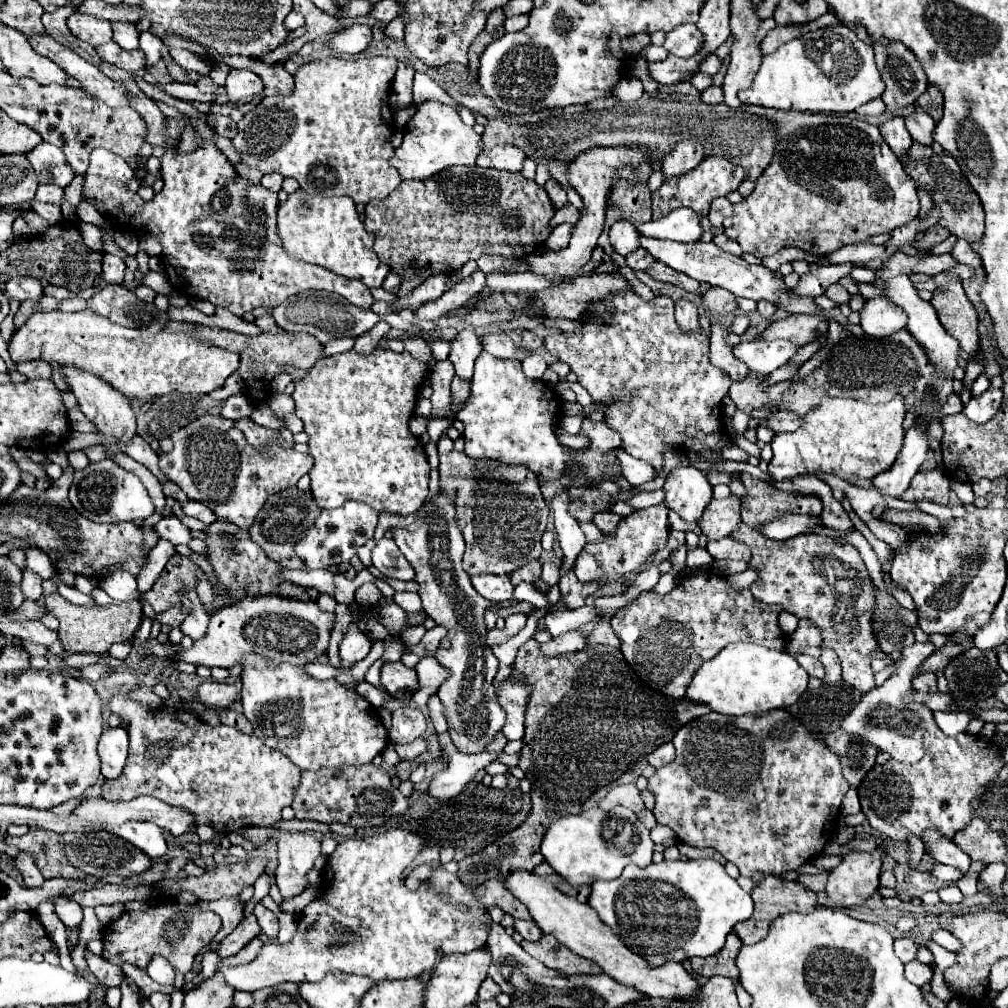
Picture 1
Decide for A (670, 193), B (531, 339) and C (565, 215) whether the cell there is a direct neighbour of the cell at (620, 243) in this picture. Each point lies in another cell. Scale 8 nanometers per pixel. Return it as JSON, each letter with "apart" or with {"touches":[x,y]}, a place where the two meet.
{"A":"apart","B":"apart","C":"apart"}

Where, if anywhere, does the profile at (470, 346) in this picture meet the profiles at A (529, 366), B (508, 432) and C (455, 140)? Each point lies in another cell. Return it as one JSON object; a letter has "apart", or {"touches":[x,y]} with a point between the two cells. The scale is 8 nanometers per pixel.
{"A":"apart","B":{"touches":[474,363]},"C":"apart"}

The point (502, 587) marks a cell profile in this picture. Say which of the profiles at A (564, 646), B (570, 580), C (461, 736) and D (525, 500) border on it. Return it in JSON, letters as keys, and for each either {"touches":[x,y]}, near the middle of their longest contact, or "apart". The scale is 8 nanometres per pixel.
{"A":"apart","B":"apart","C":{"touches":[478,592]},"D":{"touches":[490,573]}}

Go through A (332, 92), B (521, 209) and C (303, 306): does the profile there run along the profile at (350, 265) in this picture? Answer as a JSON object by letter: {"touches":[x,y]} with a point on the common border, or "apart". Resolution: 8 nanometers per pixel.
{"A":{"touches":[328,196]},"B":{"touches":[373,244]},"C":"apart"}

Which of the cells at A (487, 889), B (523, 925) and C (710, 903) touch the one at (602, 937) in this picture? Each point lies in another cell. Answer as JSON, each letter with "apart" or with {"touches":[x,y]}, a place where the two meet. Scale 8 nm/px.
{"A":{"touches":[516,899]},"B":{"touches":[536,924]},"C":{"touches":[625,944]}}

